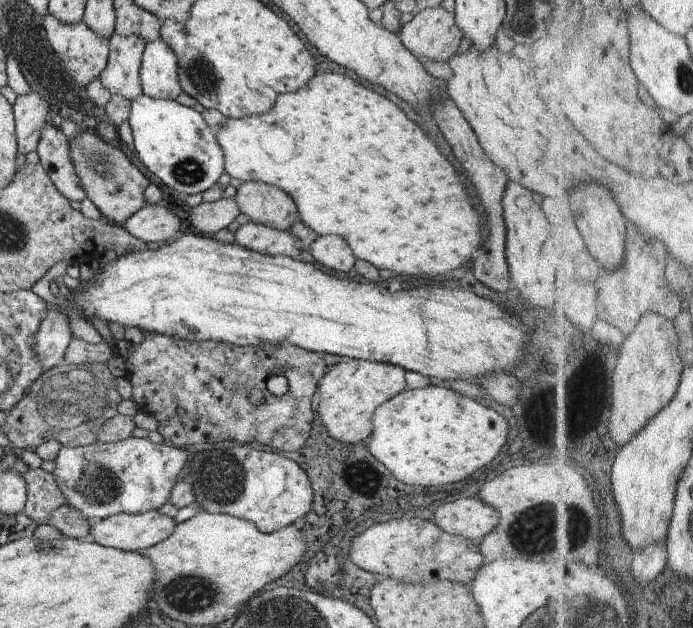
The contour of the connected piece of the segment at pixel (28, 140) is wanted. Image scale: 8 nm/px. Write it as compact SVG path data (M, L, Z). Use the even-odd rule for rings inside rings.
M36 92L18 95L13 105L17 152L29 154L37 150L41 129L47 125L46 115L50 111L48 102Z

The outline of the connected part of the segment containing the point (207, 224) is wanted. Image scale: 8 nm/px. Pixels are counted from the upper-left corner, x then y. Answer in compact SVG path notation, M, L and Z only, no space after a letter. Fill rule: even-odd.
M226 197L192 208L189 222L202 235L215 235L220 230L227 229L240 214L234 197Z

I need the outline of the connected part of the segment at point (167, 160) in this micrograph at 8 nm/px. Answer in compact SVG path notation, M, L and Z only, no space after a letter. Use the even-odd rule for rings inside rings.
M142 94L131 102L127 120L140 162L164 186L182 195L194 195L212 188L225 172L223 151L200 112L174 99L154 99Z

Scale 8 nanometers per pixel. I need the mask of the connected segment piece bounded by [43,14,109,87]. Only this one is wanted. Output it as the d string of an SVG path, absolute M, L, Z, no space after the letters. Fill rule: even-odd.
M50 14L44 18L43 27L48 33L49 44L52 45L60 63L64 64L66 72L72 79L80 86L86 87L100 77L109 58L108 38L104 39L100 35L96 35L83 20L75 24L62 23Z

